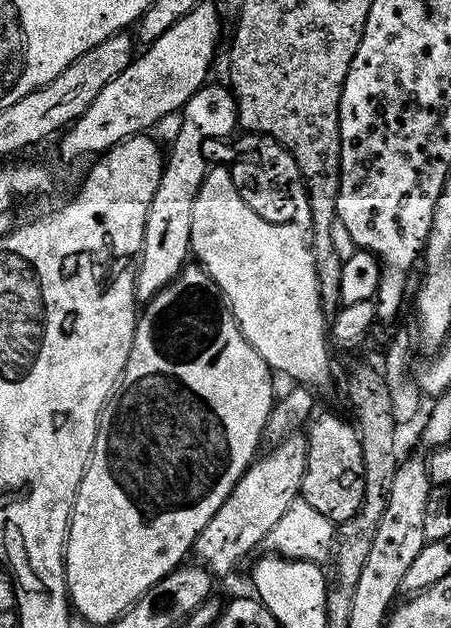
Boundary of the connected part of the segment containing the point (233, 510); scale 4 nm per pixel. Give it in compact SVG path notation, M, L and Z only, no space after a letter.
M291 433L281 441L273 444L274 448L265 455L259 454L254 462L247 467L245 473L238 478L236 485L228 493L228 497L224 497L224 501L220 505L220 509L216 509L216 513L212 513L212 517L208 521L208 525L204 525L202 532L196 537L192 551L204 564L211 576L226 575L249 551L256 547L261 548L268 537L268 533L273 526L280 521L280 517L284 516L288 505L296 498L299 498L302 489L302 478L306 472L306 441L305 434Z

